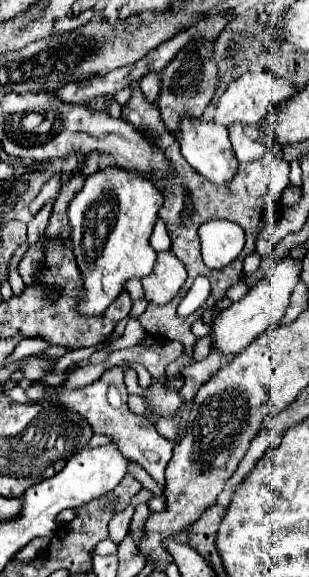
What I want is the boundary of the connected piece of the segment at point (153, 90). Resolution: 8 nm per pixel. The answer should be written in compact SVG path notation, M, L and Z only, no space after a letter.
M150 72L140 80L140 90L146 100L154 102L160 96L160 72Z

